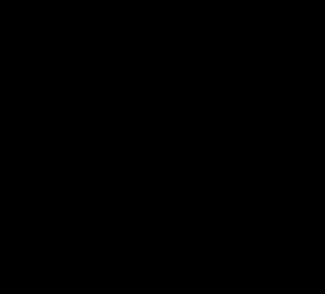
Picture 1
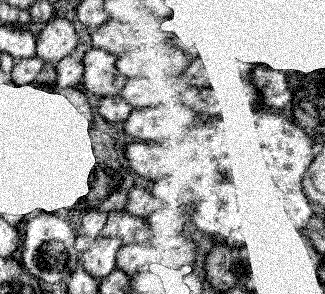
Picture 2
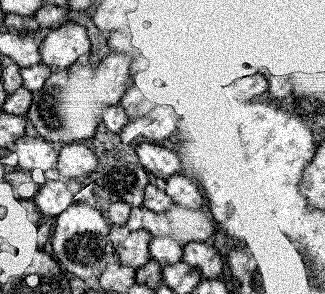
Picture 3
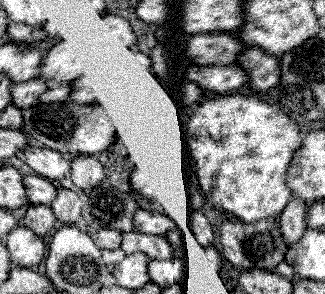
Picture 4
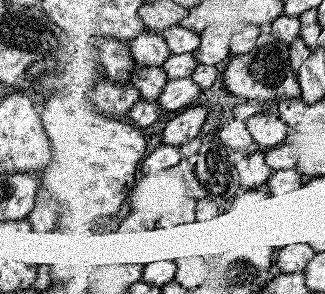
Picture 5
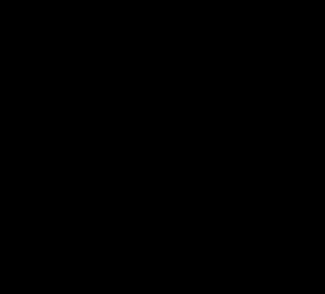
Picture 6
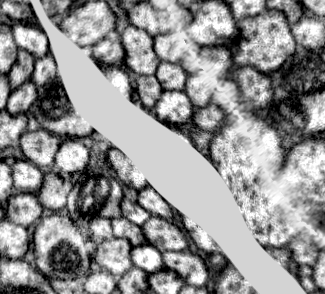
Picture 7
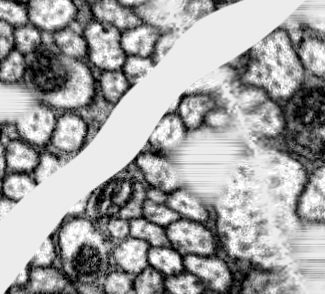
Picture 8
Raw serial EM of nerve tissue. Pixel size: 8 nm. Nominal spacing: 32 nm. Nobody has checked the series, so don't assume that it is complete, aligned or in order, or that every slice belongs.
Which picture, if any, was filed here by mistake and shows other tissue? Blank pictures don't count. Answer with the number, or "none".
none

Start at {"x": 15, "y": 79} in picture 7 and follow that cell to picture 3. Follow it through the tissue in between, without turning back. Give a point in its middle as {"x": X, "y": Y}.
{"x": 12, "y": 80}

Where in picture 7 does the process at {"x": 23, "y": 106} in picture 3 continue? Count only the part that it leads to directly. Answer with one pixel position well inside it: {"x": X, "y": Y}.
{"x": 20, "y": 101}

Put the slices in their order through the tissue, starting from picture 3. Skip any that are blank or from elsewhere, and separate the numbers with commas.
3, 4, 2, 5, 8, 7

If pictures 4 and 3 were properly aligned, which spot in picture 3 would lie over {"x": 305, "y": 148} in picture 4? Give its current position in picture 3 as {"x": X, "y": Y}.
{"x": 315, "y": 157}

